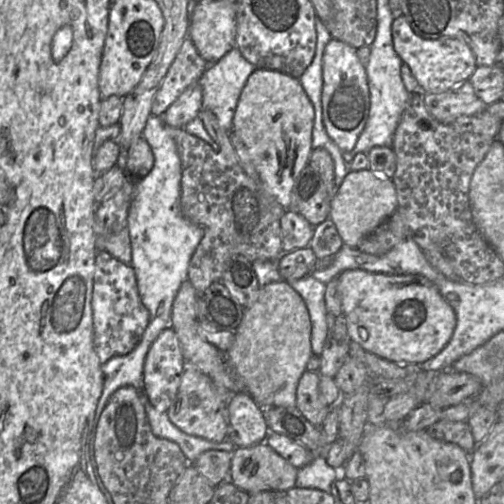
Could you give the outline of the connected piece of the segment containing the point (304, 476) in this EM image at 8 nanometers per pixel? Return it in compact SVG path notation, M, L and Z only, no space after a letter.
M317 456L311 463L298 469L295 487L330 492L339 476L339 469L329 466L323 456Z

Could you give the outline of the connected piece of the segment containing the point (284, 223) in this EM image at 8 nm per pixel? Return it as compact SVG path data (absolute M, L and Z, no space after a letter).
M287 209L280 218L280 229L284 253L307 248L314 233L314 227L307 220Z

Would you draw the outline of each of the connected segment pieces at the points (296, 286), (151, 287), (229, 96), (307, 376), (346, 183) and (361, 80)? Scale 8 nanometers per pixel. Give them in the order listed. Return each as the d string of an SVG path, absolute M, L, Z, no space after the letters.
M311 275L286 282L300 295L307 307L312 327L312 353L320 357L328 336L327 310L324 300L326 284Z
M150 115L147 119L146 125L144 127L142 136L144 137L144 139L147 141L149 147L152 150L153 156L154 156L154 165L152 170L142 179L140 179L139 181L137 181L135 188L134 188L134 194L130 203L130 207L129 207L129 211L128 211L128 230L129 230L129 236L130 236L130 241L131 241L131 248L132 248L132 262L131 262L131 266L134 269L135 275L136 275L136 280L137 280L137 286L138 286L138 291L139 291L139 295L140 295L140 299L143 303L143 305L145 306L145 308L148 310L149 312L149 323L148 326L146 328L146 330L144 331L142 338L140 340L140 342L137 344L137 346L133 349L133 351L131 351L129 354L127 355L122 355L122 356L114 356L112 357L109 361L107 361L106 363L102 364L101 366L101 370L103 372L103 376L104 376L104 384L103 384L103 391L102 391L102 395L98 401L98 405L96 408L96 413L95 413L95 418L94 418L94 422L96 423L97 420L99 419L102 411L104 410L105 406L107 405L111 395L120 387L124 387L124 386L132 386L134 388L136 388L140 393L144 394L144 377L143 377L143 370L144 370L144 362L147 356L147 353L150 349L150 347L152 346L152 344L154 343L154 341L156 340L156 338L159 336L159 334L166 328L171 328L170 326L170 320L172 317L172 307L173 307L173 303L174 300L178 294L178 291L181 287L181 285L183 284L183 282L185 282L186 280L188 280L188 268L189 268L189 264L191 261L191 258L198 246L198 244L200 243L200 241L203 238L204 235L204 231L203 229L198 226L197 224L194 224L193 222L191 222L190 220L186 219L182 212L181 212L181 208L180 208L180 194L181 194L181 176L182 176L182 170L181 170L181 161L180 161L180 157L178 155L177 152L177 147L176 147L176 143L175 140L168 134L167 129L168 128L172 128L167 126L163 121L161 117L157 117L154 115Z
M234 47L219 61L209 65L197 81L202 88L202 108L213 112L220 127L226 131L232 131L239 96L255 69Z
M305 371L296 391L296 407L313 425L321 427L330 406L325 406L319 397L320 375L318 372Z
M369 169L349 171L331 199L328 219L334 223L344 245L357 248L361 240L389 218L397 207L397 195L392 180Z
M332 38L325 46L322 63L323 124L328 136L342 153L350 152L354 149L369 114L370 92L366 66L360 61L356 48L336 38Z

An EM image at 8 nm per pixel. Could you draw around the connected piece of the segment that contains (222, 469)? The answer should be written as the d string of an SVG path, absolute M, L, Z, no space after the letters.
M207 450L192 463L207 483L217 487L229 474L232 454L220 450Z

